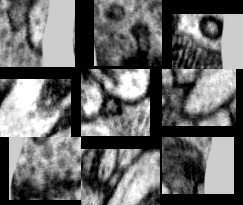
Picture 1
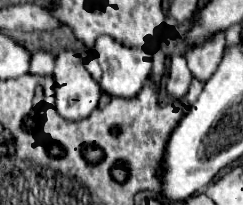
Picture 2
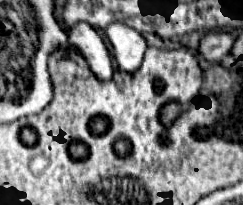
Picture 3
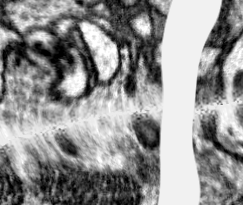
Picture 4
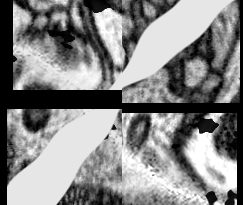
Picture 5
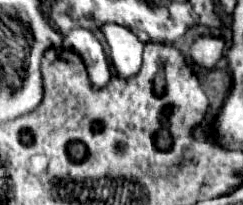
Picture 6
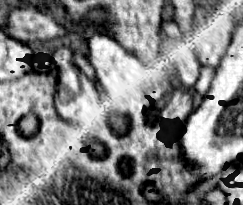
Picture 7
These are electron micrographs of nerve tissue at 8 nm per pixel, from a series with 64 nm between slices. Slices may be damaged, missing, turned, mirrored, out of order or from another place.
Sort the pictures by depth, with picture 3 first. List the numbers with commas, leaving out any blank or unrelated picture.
3, 6, 4, 5, 7, 2, 1

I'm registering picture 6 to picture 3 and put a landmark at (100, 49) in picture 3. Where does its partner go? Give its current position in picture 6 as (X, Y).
(100, 49)

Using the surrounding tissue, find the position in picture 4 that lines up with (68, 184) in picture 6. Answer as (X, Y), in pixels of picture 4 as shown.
(72, 181)

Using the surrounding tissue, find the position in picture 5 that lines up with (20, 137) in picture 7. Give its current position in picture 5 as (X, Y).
(27, 132)

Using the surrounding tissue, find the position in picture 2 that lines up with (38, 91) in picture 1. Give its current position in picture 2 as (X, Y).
(192, 150)

